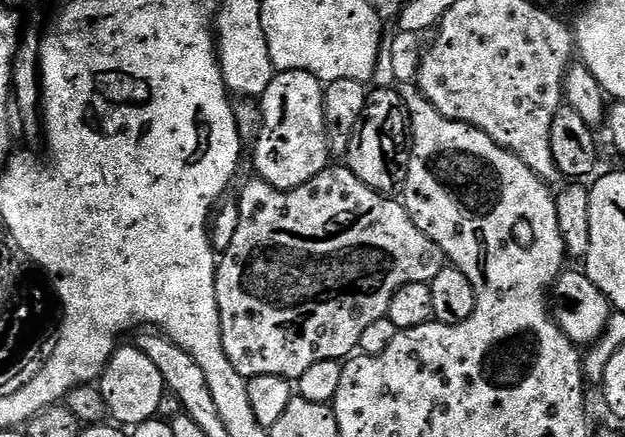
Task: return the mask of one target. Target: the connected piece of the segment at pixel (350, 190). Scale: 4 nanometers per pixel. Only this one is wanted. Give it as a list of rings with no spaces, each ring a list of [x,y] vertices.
[[[334,167],[325,168],[313,179],[309,179],[309,183],[305,183],[296,189],[278,189],[264,181],[252,179],[239,193],[239,222],[236,223],[235,230],[231,233],[231,242],[228,243],[227,250],[224,253],[222,250],[215,266],[215,290],[217,291],[217,307],[221,315],[221,343],[223,344],[223,350],[229,359],[229,363],[233,363],[233,367],[237,367],[237,371],[242,377],[250,379],[257,375],[277,375],[278,377],[287,378],[292,383],[298,382],[299,377],[305,375],[305,371],[309,371],[309,367],[313,367],[313,363],[321,363],[322,361],[342,362],[344,359],[350,358],[359,348],[359,340],[365,331],[365,327],[369,327],[376,319],[387,316],[389,303],[393,299],[393,295],[397,295],[397,291],[401,287],[405,287],[409,283],[430,283],[434,277],[441,275],[441,271],[447,264],[447,256],[443,254],[441,247],[437,247],[437,243],[433,243],[433,239],[429,239],[429,235],[425,235],[415,226],[413,219],[409,219],[407,208],[403,204],[398,200],[388,199],[384,194],[373,191],[365,183],[361,183],[361,179],[357,179],[357,175],[353,175],[351,169],[346,167],[340,167],[340,169],[334,169]]]

